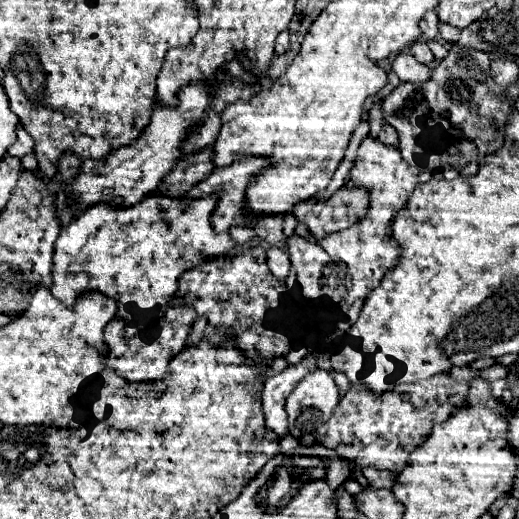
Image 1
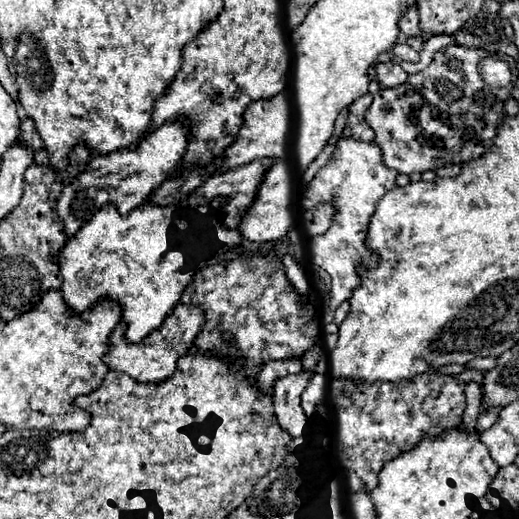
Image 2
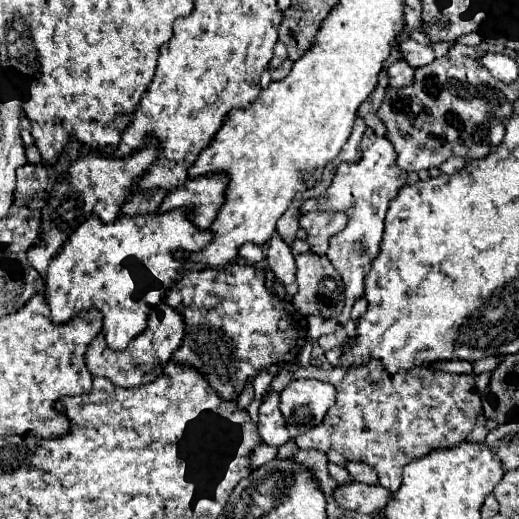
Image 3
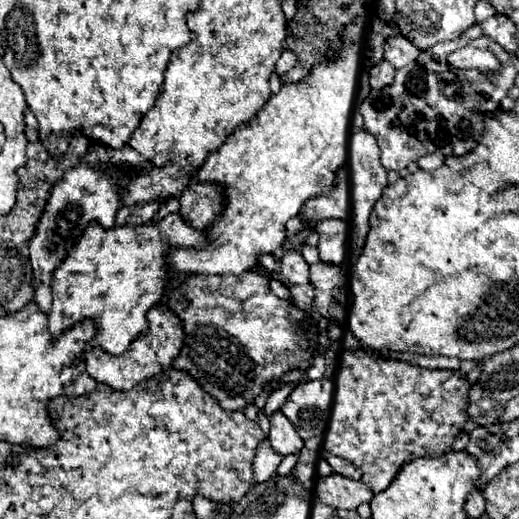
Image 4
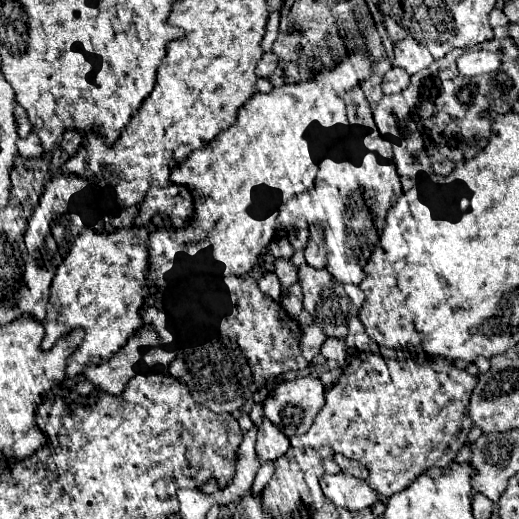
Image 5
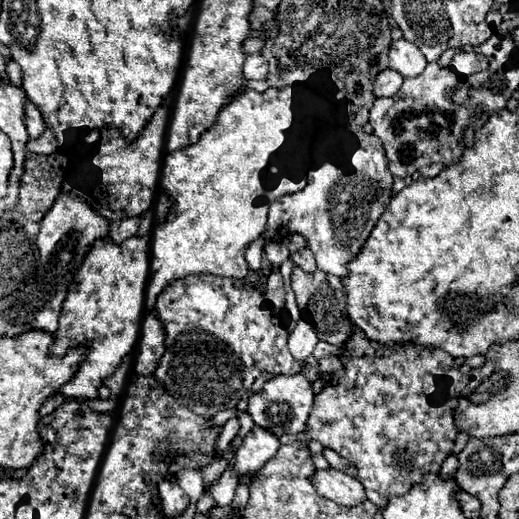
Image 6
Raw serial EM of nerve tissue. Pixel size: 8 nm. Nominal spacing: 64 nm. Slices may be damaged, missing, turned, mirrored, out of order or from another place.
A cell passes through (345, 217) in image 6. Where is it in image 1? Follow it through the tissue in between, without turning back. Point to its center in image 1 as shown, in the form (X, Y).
(368, 251)

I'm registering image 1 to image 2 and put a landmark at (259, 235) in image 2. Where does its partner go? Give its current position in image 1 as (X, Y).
(240, 238)

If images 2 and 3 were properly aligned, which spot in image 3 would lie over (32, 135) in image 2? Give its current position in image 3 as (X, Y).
(24, 136)

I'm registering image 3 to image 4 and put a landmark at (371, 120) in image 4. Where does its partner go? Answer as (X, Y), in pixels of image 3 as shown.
(386, 123)

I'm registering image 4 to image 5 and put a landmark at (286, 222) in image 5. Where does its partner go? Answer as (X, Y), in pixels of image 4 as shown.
(299, 225)

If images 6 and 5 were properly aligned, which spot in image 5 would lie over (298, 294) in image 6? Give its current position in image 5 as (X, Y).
(308, 296)

